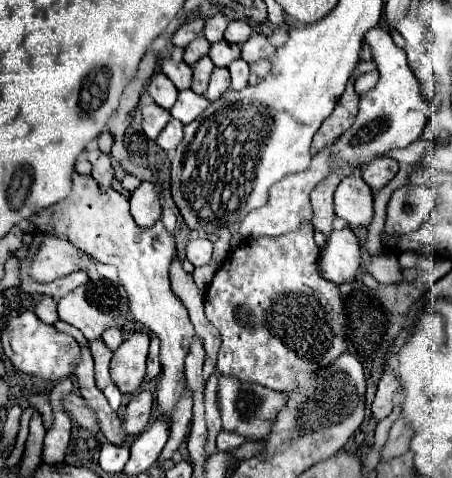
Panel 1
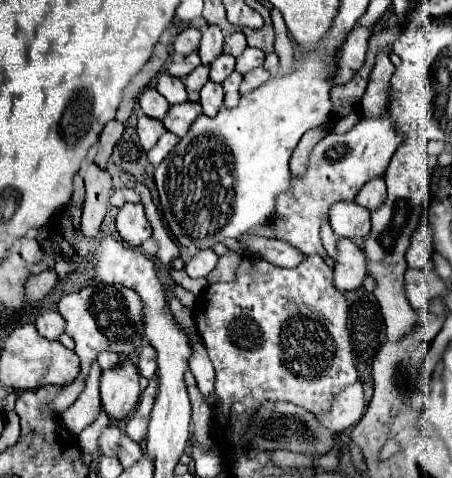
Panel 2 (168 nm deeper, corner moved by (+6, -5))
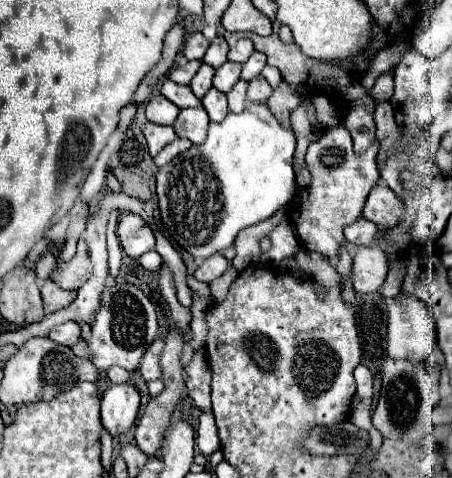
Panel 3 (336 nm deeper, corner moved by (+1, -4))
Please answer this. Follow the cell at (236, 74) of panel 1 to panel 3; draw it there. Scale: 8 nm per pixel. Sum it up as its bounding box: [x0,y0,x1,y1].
[227,81,247,113]

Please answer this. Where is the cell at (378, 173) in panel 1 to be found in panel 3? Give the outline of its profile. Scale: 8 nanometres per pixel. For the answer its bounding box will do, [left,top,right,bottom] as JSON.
[363,183,403,229]

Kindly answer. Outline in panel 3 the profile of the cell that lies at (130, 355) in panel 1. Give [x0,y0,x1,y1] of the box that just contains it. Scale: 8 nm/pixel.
[101,385,139,437]

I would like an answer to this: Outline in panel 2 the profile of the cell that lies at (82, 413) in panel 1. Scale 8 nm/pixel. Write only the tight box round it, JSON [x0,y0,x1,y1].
[98,424,120,456]

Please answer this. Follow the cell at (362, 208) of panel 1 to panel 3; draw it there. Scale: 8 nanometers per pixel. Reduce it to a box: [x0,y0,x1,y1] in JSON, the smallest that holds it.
[345,219,377,245]

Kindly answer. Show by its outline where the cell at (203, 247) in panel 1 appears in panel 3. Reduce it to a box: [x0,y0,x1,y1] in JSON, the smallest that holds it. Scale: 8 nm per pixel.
[195,253,231,283]

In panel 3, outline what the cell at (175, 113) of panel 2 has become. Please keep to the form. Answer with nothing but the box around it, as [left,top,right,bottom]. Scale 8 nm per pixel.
[173,107,209,143]

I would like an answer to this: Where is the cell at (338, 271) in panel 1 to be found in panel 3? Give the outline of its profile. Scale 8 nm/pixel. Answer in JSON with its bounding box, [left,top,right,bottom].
[353,247,389,293]

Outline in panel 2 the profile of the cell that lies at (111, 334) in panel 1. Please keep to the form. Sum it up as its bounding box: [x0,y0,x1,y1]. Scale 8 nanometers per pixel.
[98,352,120,370]

